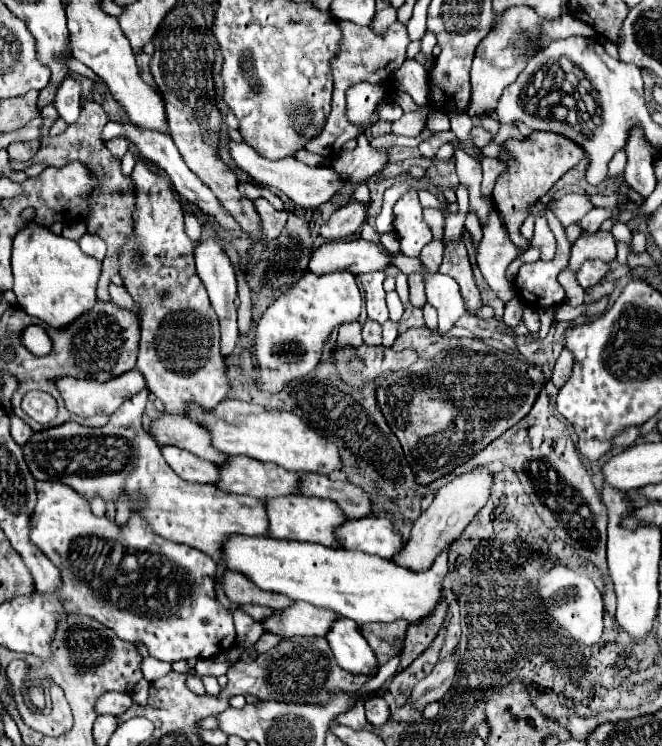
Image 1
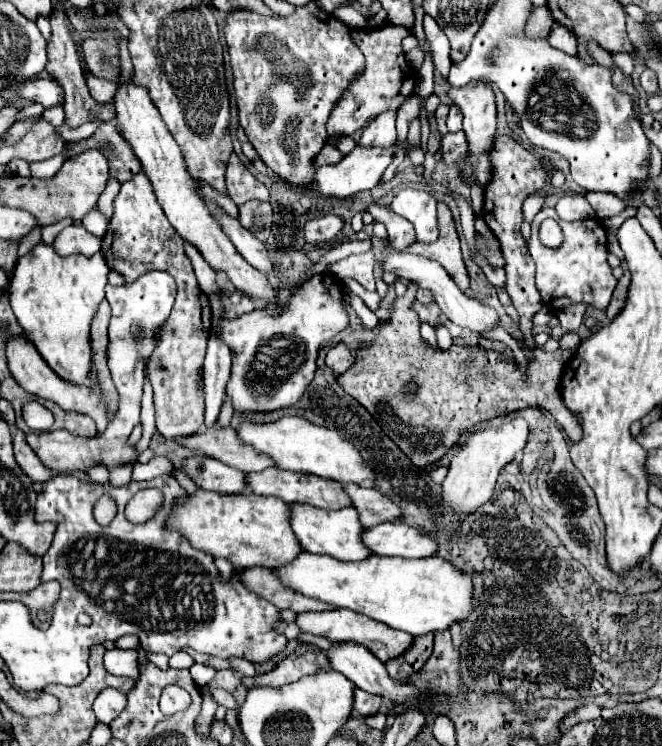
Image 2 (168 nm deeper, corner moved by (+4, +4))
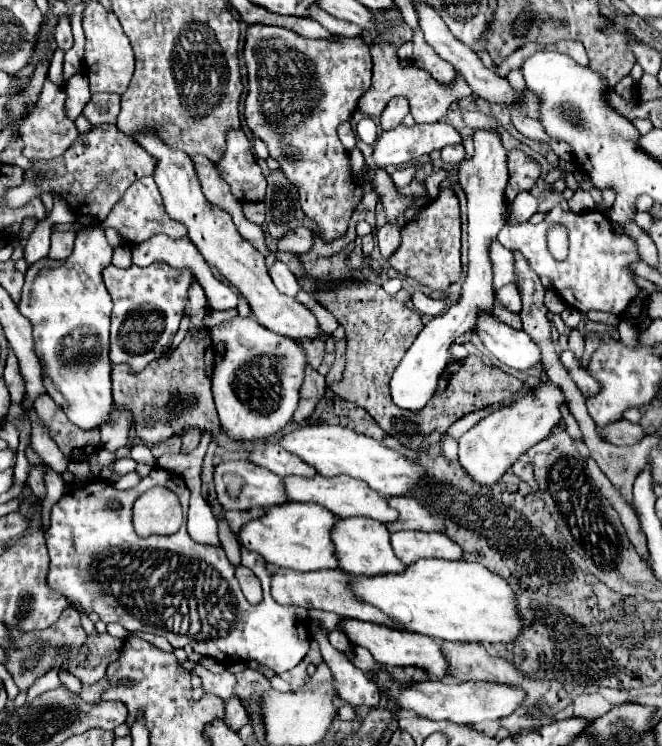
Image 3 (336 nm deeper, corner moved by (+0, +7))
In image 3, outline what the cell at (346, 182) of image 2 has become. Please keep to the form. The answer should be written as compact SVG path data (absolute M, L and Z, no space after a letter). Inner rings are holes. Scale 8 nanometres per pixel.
M447 122L415 124L413 128L399 124L377 138L373 146L373 162L377 168L401 166L449 144L461 144L461 134Z

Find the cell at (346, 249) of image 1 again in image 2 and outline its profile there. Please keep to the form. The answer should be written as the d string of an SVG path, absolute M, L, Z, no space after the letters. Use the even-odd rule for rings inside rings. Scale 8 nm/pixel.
M387 247L383 251L383 267L385 267L385 271L393 271L401 279L407 279L411 283L417 283L423 289L429 289L433 293L433 299L439 305L439 309L455 325L465 327L465 329L469 329L471 333L475 333L479 337L487 337L487 333L499 325L499 315L491 307L483 305L481 301L471 299L469 295L465 295L453 283L453 279L447 275L447 271L439 263L435 263L433 259L427 259L427 257L421 257L421 255L413 255L413 253L405 253L405 251L397 251L393 247Z

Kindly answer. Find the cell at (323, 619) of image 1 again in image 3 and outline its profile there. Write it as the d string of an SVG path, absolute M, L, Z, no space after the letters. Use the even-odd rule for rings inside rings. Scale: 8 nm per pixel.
M341 618L337 630L341 630L349 638L351 644L367 648L371 656L383 666L419 666L419 668L425 668L431 678L447 676L447 662L439 650L439 642L431 636L411 634L405 630L389 628L385 624L363 622L363 620L353 620L353 618Z

